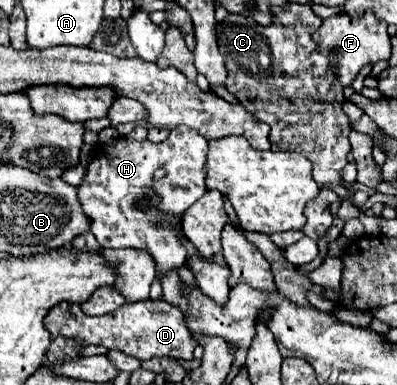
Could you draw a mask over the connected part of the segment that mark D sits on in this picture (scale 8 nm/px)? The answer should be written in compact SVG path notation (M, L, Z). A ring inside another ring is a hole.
M144 300L134 304L124 304L116 312L106 316L76 316L78 332L74 338L84 344L106 346L108 350L120 350L124 354L136 356L140 360L150 360L154 356L172 356L182 360L192 360L192 352L198 346L196 338L188 332L180 308L164 300Z

